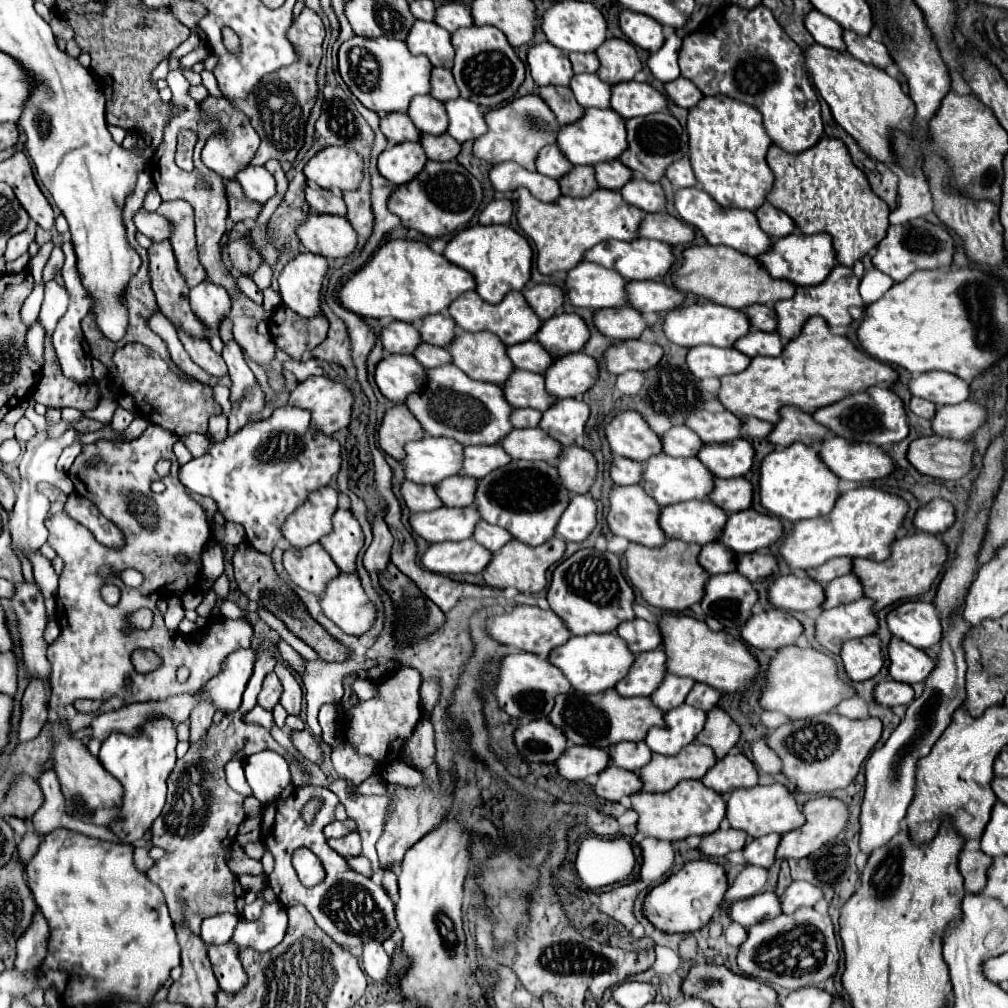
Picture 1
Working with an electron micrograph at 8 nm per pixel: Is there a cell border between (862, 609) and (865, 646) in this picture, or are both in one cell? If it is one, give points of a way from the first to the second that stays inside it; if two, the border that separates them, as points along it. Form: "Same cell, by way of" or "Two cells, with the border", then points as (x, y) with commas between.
Two cells, with the border (839, 654), (842, 645), (845, 644), (846, 641), (875, 634)

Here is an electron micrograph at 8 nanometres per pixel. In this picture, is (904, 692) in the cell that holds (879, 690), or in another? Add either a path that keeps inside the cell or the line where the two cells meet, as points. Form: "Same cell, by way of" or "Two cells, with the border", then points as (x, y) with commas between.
Same cell, by way of (884, 686)

